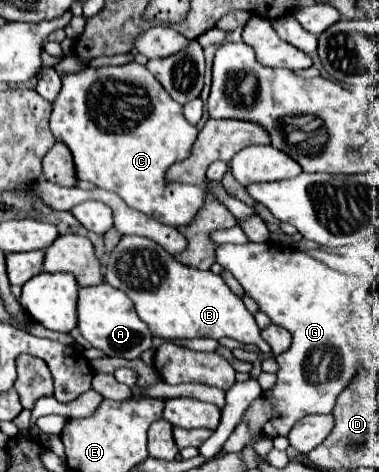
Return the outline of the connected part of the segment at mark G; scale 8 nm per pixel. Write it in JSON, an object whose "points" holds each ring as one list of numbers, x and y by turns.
{"points":[[225,243,219,245,215,251,217,263,231,271,235,279,241,283,247,295,251,295,259,309,265,311,271,319,271,323,285,327,293,335,293,343,283,355,275,355,275,361,279,365,277,371,277,383,263,391,251,407,243,413,241,423,249,425,251,441,245,447,253,447,259,439,275,439,279,435,287,435,291,427,305,415,311,413,331,413,335,407,337,395,351,383,351,379,357,375,357,361,359,353,349,347,345,337,345,323,349,321,351,311,351,291,353,291,353,279,327,267,325,263,313,259,311,255,279,245,279,243,245,243,245,245,233,245]]}

